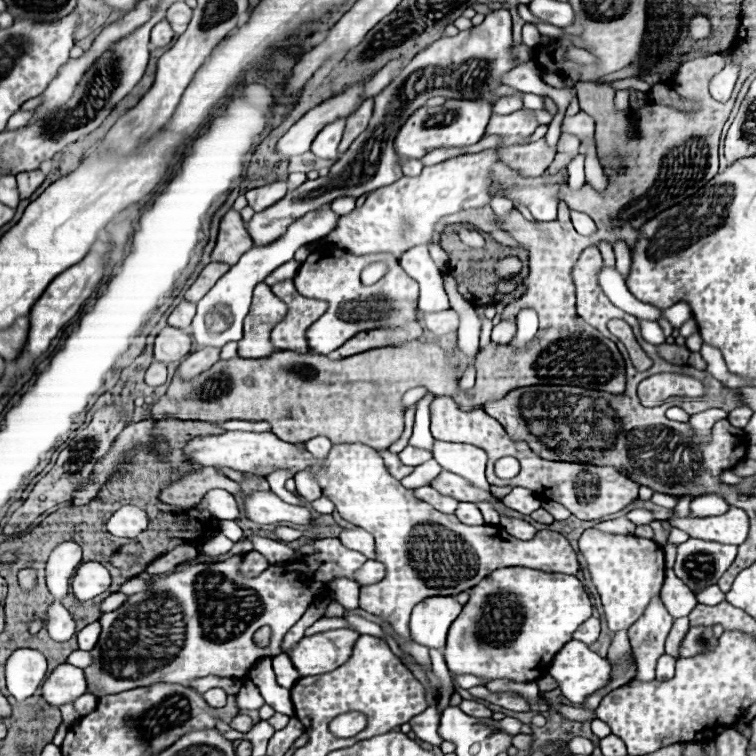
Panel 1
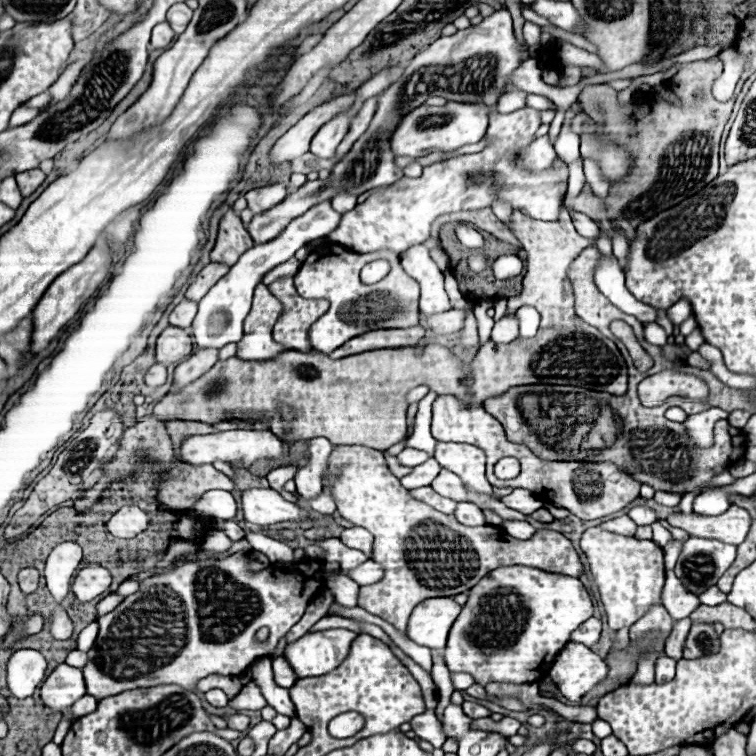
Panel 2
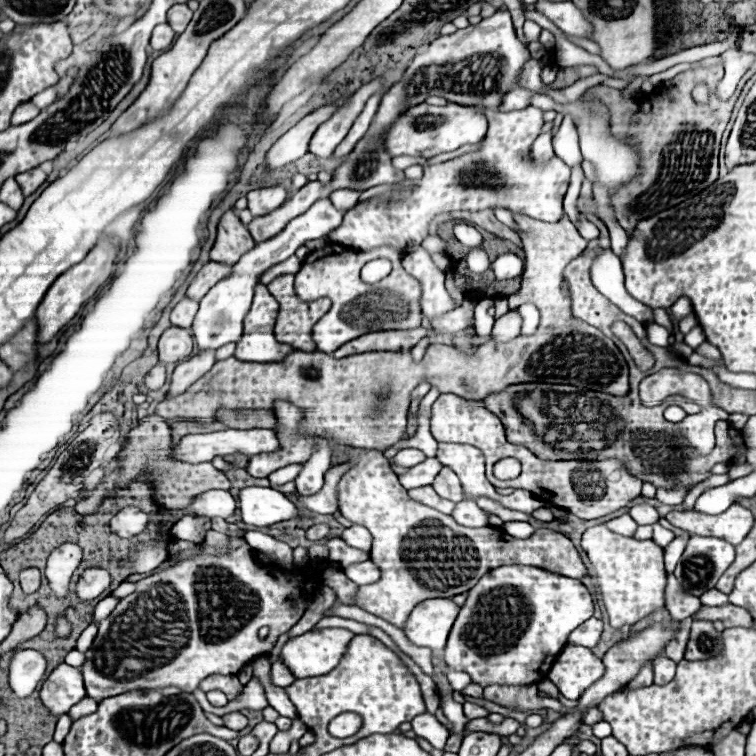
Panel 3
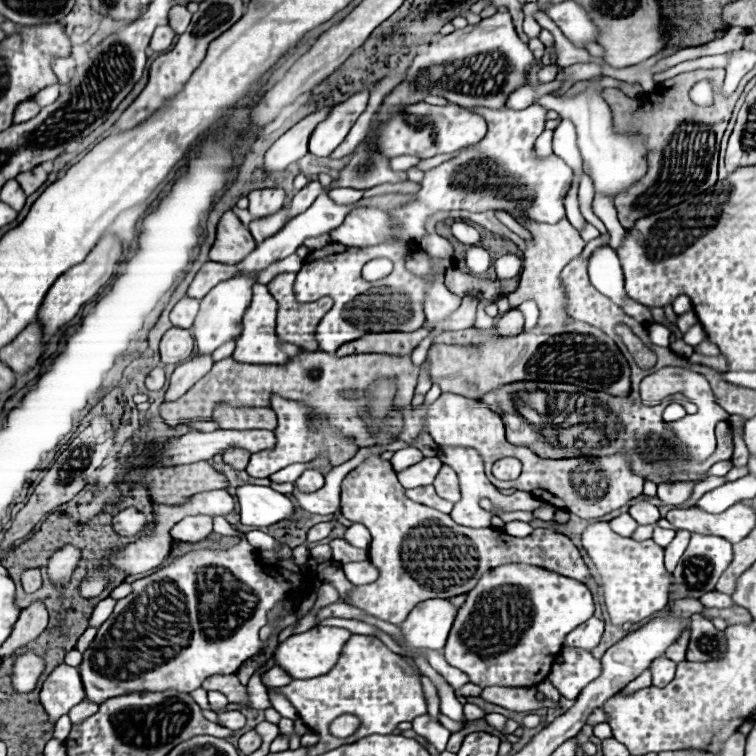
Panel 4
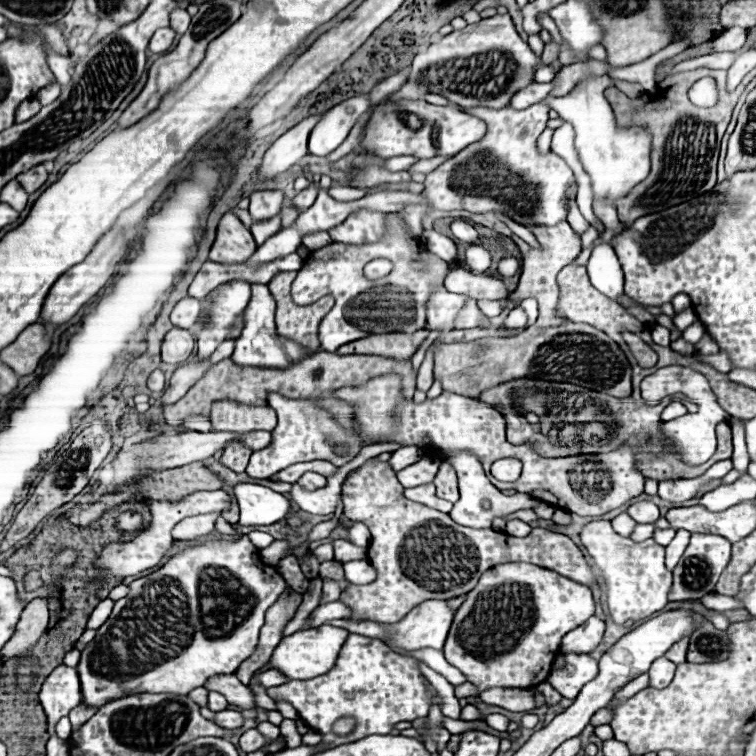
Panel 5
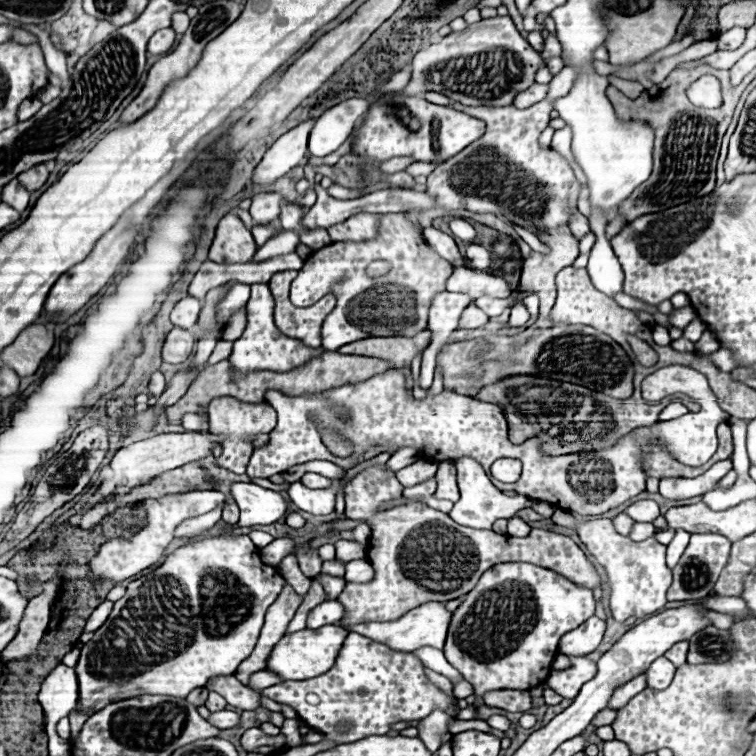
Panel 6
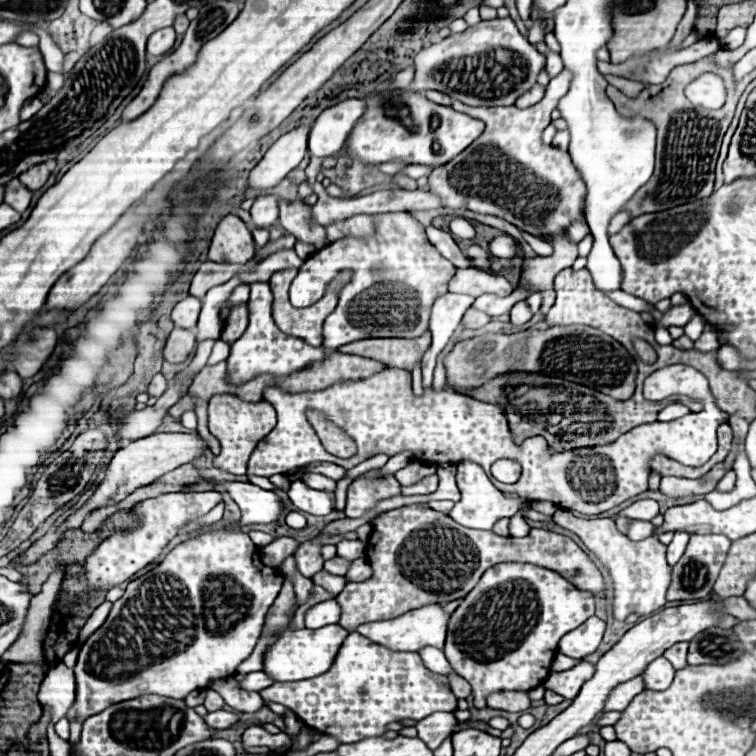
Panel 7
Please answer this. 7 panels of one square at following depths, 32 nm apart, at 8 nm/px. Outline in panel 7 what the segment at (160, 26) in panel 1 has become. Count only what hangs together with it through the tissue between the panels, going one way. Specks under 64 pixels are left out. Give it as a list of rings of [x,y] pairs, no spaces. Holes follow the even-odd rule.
[[[172,26],[168,28],[160,28],[156,30],[150,38],[148,38],[148,44],[146,44],[146,54],[148,56],[162,56],[166,54],[176,42],[176,32]]]

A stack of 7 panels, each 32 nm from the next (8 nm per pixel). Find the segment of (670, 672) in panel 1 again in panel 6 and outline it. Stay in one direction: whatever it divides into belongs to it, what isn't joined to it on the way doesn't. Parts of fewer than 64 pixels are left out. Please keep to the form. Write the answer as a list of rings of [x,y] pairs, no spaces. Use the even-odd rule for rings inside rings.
[[[660,656],[658,660],[654,660],[654,664],[650,664],[650,668],[644,672],[646,674],[646,684],[648,688],[654,690],[664,690],[670,686],[672,678],[674,678],[674,664],[670,664],[670,660],[666,660],[664,656]]]

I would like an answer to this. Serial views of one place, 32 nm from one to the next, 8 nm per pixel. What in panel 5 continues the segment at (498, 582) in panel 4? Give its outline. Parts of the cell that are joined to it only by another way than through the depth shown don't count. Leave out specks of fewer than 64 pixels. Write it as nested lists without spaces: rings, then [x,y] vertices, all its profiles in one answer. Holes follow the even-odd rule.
[[[498,564],[498,568],[482,574],[476,588],[466,594],[464,604],[456,610],[444,656],[478,688],[478,694],[488,688],[532,688],[548,678],[564,634],[584,624],[590,616],[594,616],[590,588],[534,564]]]

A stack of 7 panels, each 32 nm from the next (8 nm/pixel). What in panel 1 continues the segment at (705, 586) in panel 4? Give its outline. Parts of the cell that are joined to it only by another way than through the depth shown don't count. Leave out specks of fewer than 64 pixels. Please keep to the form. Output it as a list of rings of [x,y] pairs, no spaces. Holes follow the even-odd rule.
[[[690,538],[678,546],[674,572],[690,590],[698,590],[716,584],[734,558],[736,546],[732,544]]]

